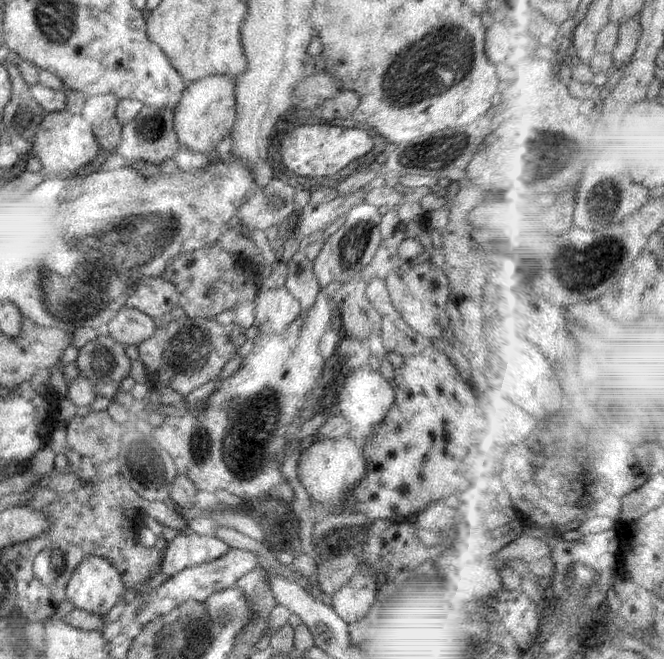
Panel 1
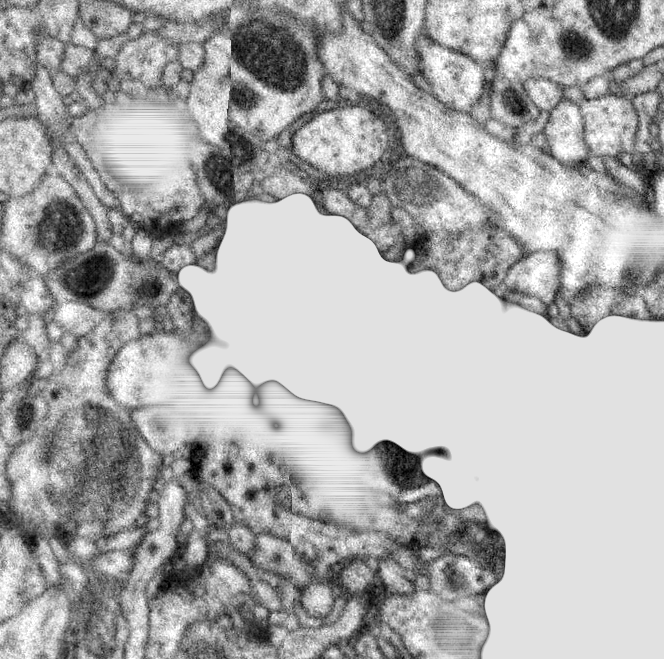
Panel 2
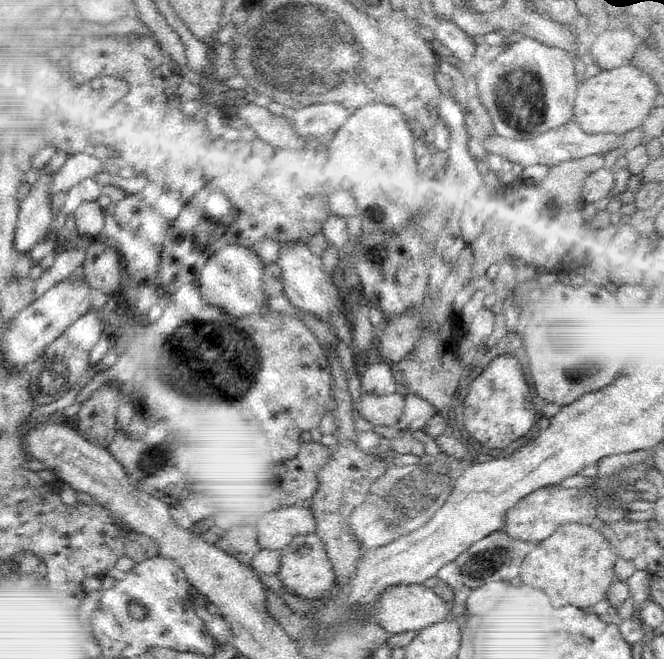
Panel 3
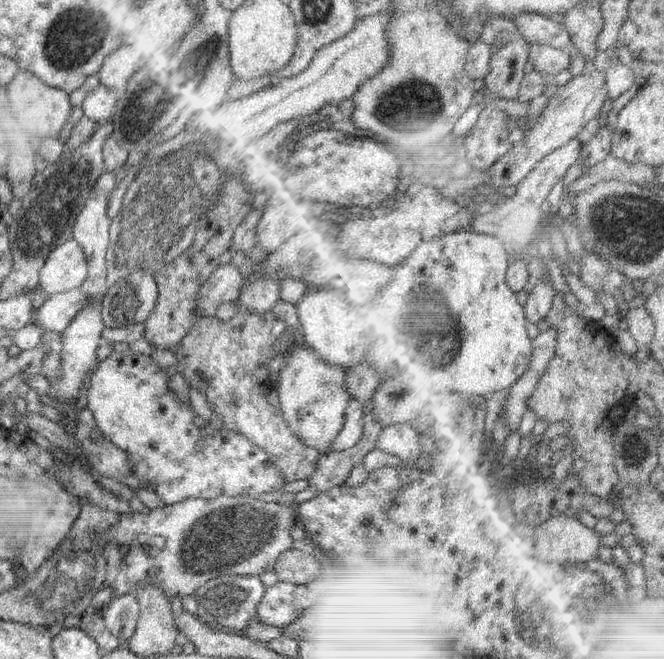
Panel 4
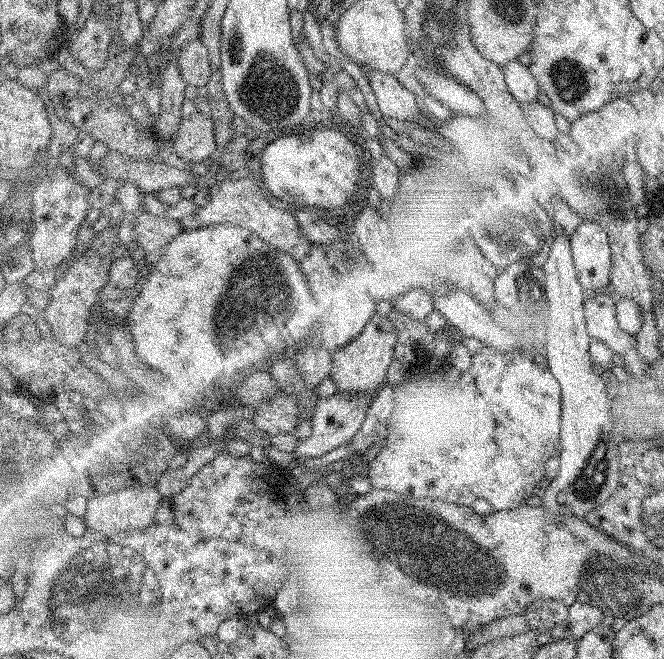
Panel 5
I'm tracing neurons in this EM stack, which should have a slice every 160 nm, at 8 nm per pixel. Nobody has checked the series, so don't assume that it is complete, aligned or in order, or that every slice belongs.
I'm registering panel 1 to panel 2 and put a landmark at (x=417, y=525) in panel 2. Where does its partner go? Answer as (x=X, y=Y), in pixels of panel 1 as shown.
(x=244, y=523)

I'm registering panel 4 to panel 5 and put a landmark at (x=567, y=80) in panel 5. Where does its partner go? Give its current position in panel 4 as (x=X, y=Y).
(x=73, y=47)

